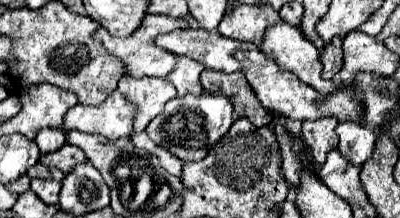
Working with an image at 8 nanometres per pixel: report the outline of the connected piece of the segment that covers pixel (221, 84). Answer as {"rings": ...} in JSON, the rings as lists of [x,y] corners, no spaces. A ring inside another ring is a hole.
{"rings":[[[207,68],[201,74],[201,84],[211,94],[227,96],[233,102],[237,116],[249,118],[255,126],[271,124],[271,114],[259,104],[253,88],[249,88],[249,82],[245,80],[245,76],[241,76],[241,72],[225,74],[225,72],[213,72]]]}

